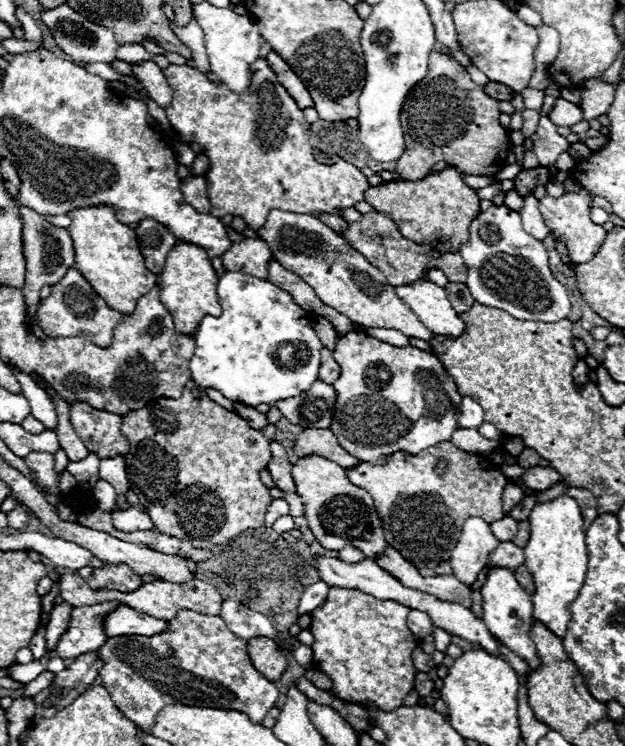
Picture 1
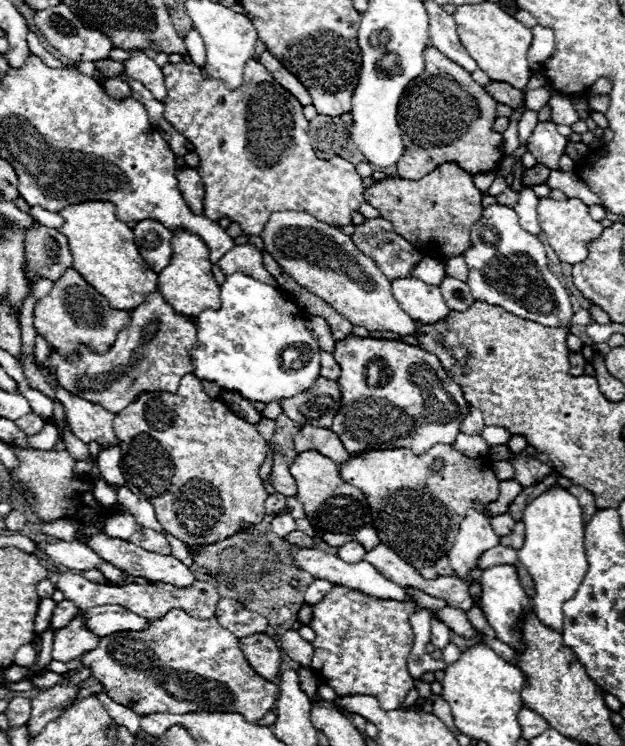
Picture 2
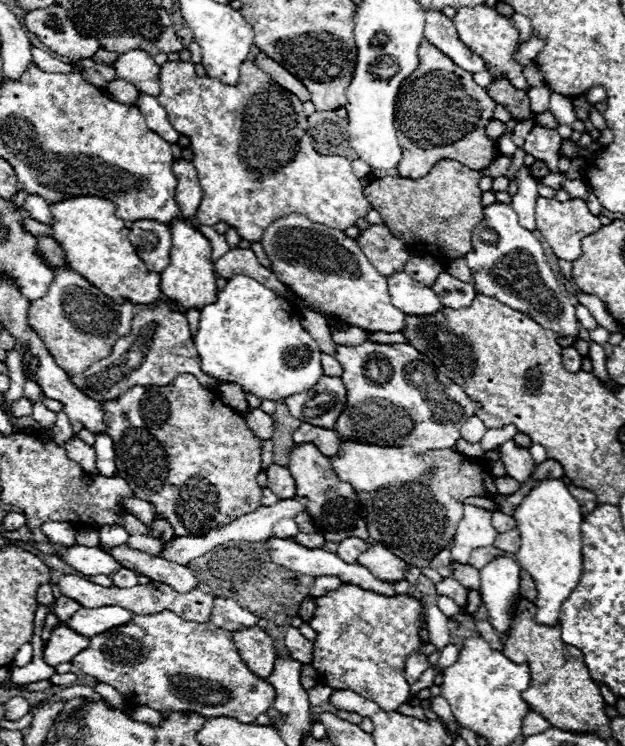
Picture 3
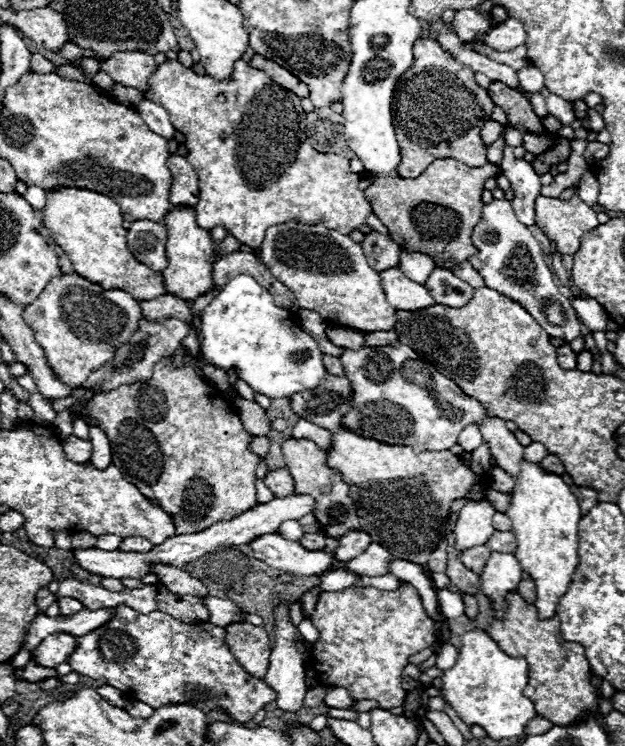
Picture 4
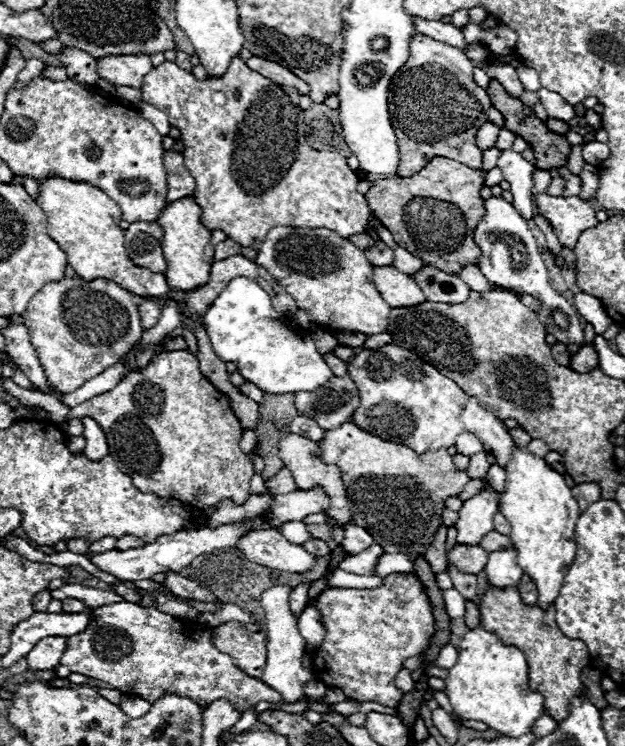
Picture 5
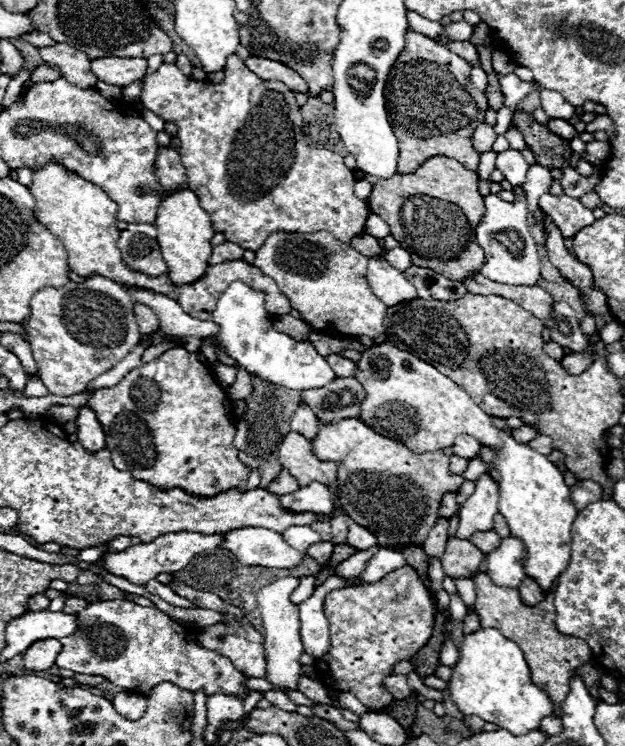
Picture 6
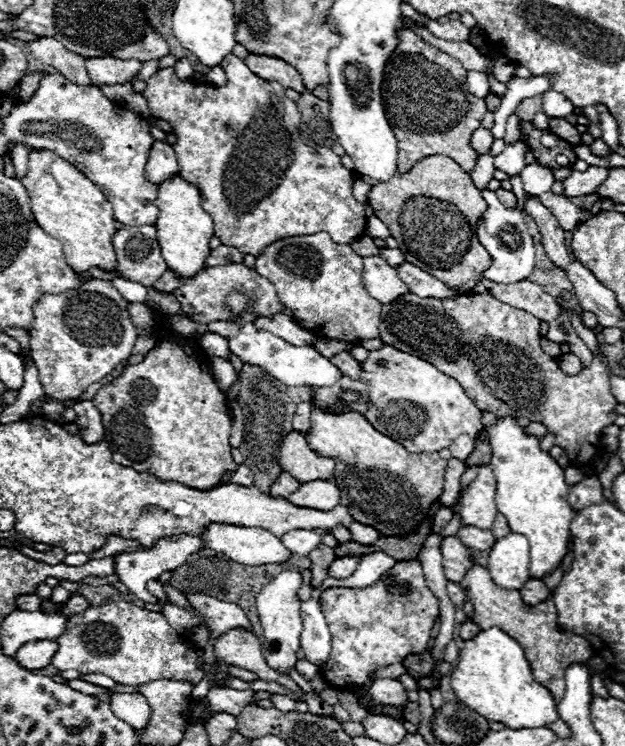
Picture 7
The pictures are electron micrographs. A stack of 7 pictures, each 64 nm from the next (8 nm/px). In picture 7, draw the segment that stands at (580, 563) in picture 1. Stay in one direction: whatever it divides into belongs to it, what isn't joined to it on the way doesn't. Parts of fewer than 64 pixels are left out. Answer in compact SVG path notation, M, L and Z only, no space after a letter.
M502 416L492 426L488 426L490 432L490 446L492 446L492 460L490 466L496 476L496 506L498 512L506 516L508 526L512 532L524 534L530 542L530 576L542 578L544 574L552 572L564 558L566 546L570 540L570 522L574 518L572 506L566 502L568 496L568 484L564 480L564 470L558 466L558 462L540 448L540 438L526 434L524 426L516 424L514 416Z

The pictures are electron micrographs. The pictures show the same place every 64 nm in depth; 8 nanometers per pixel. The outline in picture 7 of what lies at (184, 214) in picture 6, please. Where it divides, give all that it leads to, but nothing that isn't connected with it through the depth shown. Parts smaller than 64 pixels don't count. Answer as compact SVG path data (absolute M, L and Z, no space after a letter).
M174 176L158 184L156 206L160 210L156 220L158 244L168 268L174 270L180 278L196 276L196 272L204 270L204 260L208 258L208 252L210 252L208 242L214 236L212 218L200 206L200 192L184 178Z

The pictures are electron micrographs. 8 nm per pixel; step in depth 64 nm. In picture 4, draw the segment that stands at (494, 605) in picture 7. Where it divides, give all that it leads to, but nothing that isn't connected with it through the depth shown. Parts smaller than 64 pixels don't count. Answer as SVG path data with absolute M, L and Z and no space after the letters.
M510 592L506 596L504 616L498 618L494 610L490 612L488 634L496 638L500 648L510 652L510 656L524 656L528 660L530 680L524 696L534 700L540 716L548 718L552 724L566 726L576 722L584 710L592 710L602 720L602 714L596 706L596 692L590 686L590 664L586 660L584 646L564 640L556 616L540 620L534 604L528 604L520 598L520 594Z

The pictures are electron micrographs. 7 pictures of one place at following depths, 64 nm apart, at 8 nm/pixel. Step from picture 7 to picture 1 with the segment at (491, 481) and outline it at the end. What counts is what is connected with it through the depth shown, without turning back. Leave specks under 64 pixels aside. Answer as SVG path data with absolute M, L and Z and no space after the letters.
M478 516L468 518L462 524L462 532L458 538L456 548L450 556L450 566L454 570L454 576L458 580L464 580L464 584L472 586L484 568L488 554L500 544L496 536L490 530L490 524L484 522Z

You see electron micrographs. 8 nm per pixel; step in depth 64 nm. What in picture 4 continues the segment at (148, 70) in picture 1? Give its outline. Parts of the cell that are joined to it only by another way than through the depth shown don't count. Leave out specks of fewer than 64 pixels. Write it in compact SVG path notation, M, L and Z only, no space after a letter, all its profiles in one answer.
M118 52L100 62L100 70L108 72L116 84L144 92L148 88L148 76L156 70L156 62L146 52Z

